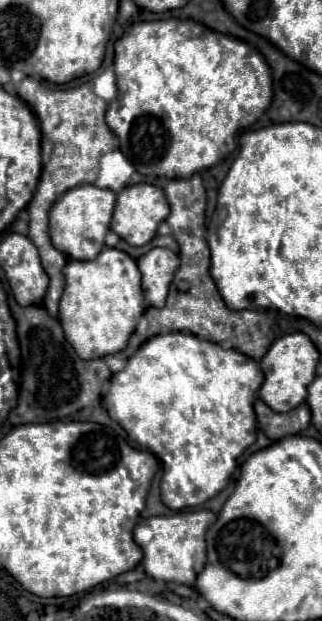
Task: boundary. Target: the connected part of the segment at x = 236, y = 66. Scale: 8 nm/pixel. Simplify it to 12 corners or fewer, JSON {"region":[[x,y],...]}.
{"region":[[185,19],[115,41],[107,125],[189,179],[271,103],[249,43]]}

